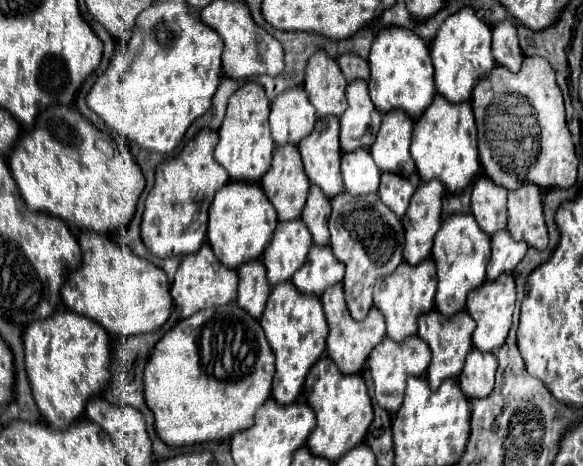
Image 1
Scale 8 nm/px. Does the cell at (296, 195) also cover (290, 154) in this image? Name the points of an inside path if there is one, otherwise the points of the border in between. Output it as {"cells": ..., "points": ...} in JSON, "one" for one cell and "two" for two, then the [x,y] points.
{"cells":"one","points":[[297,175]]}

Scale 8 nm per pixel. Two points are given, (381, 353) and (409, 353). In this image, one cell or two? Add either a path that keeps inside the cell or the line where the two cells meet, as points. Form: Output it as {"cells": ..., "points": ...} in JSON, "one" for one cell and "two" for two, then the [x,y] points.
{"cells":"one","points":[[396,352]]}

